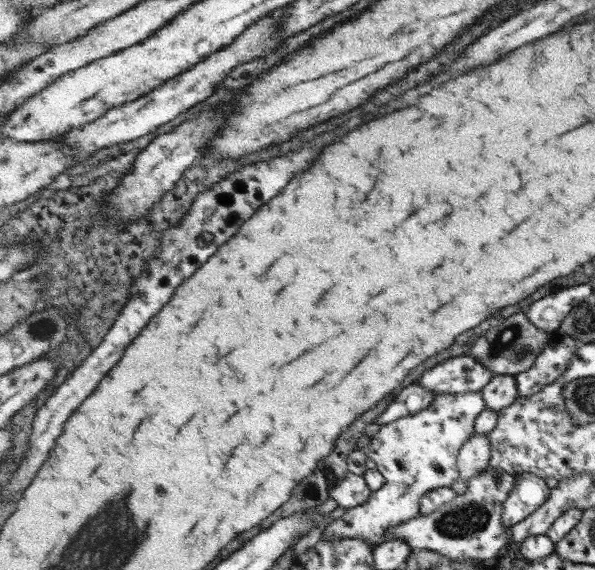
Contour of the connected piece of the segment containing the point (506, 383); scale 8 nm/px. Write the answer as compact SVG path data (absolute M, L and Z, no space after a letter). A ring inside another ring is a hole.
M495 375L482 390L489 410L499 412L512 406L519 398L515 375Z

